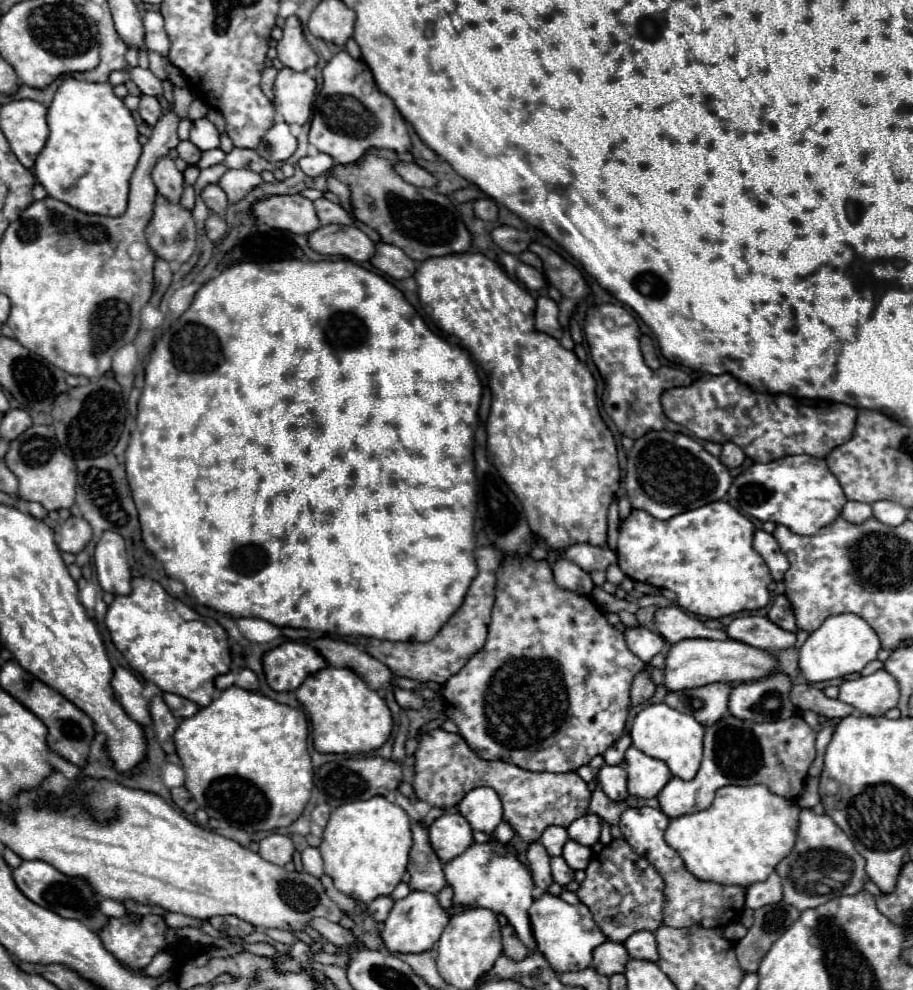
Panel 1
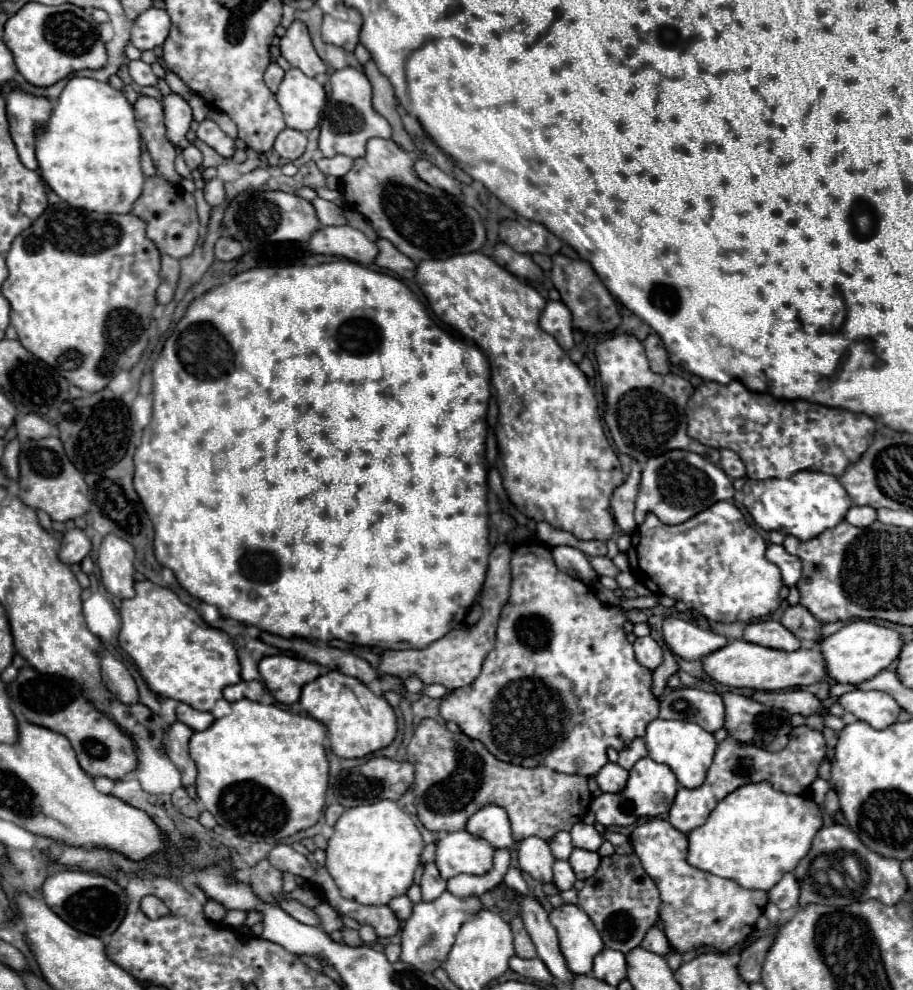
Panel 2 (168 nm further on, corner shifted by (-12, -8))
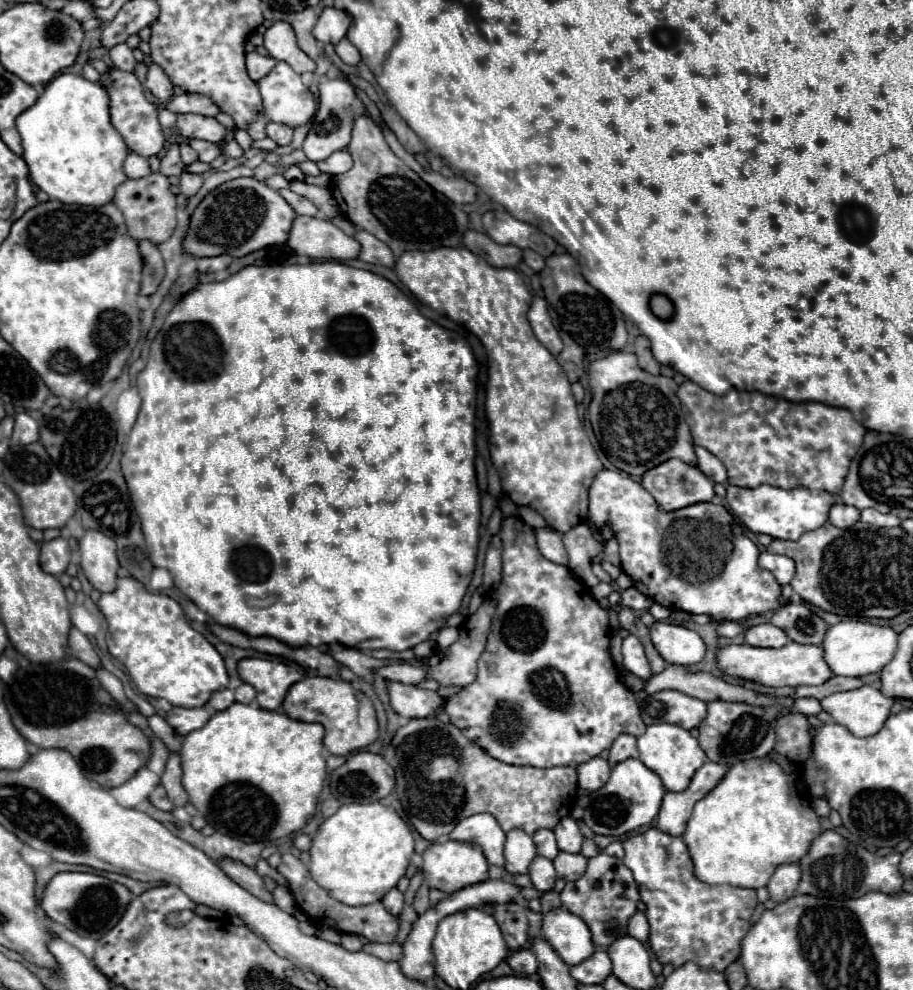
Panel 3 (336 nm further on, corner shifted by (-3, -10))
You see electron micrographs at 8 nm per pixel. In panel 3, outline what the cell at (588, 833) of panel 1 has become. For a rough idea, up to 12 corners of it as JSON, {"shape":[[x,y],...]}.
{"shape":[[573,817],[555,827],[557,847],[579,853],[583,835]]}

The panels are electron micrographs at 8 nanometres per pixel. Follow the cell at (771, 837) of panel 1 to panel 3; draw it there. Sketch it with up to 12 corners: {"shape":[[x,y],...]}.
{"shape":[[735,763],[683,841],[703,883],[759,889],[819,833],[807,789]]}

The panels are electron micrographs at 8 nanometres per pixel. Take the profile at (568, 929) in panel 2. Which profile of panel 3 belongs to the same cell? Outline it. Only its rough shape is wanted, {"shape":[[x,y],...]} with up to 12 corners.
{"shape":[[565,907],[543,915],[541,935],[569,965],[595,953],[581,917]]}

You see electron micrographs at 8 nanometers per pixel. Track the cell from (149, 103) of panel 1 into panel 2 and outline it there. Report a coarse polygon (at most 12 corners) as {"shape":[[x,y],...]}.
{"shape":[[140,95],[132,107],[156,175],[178,183],[162,103]]}

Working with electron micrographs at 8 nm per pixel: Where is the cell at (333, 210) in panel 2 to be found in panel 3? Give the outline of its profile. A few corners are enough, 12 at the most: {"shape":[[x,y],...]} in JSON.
{"shape":[[281,189],[283,199],[297,215],[317,217],[317,209],[305,197],[291,189]]}

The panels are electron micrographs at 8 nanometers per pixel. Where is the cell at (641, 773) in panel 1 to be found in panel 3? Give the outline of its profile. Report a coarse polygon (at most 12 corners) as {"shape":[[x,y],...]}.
{"shape":[[639,759],[613,767],[583,821],[621,837],[649,825],[665,787]]}

